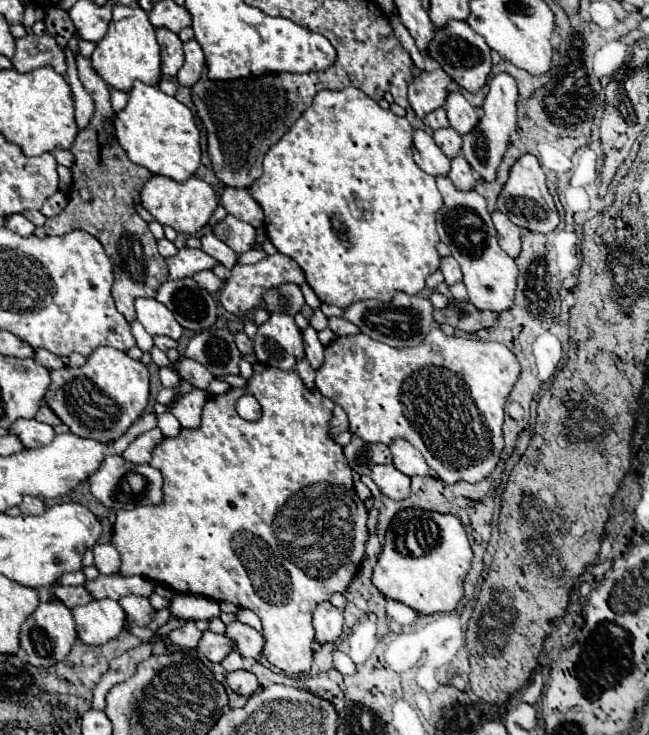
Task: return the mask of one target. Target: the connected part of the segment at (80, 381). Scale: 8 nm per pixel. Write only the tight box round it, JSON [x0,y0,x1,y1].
[46,346,148,444]

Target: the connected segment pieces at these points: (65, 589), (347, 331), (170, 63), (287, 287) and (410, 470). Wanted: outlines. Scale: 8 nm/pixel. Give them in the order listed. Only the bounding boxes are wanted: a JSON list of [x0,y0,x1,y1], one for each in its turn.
[[52,584,90,608],[330,318,358,336],[156,30,184,78],[264,284,304,316],[390,438,430,476]]

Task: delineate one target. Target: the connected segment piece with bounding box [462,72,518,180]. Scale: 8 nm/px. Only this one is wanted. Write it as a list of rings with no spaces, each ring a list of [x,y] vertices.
[[[500,72],[488,82],[488,94],[482,104],[482,116],[476,124],[476,128],[466,134],[462,154],[470,162],[470,166],[484,178],[484,180],[494,180],[496,168],[502,160],[504,150],[510,144],[510,138],[516,130],[516,102],[518,102],[518,90],[516,90],[516,80],[508,72]]]

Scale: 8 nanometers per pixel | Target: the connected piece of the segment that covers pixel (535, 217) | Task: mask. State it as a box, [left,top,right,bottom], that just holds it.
[496,154,558,234]

